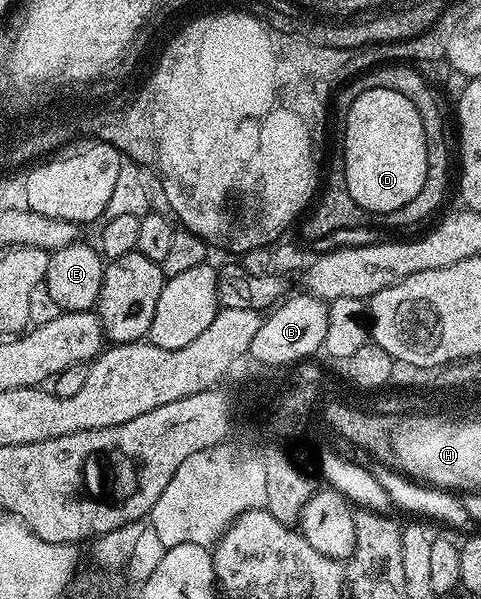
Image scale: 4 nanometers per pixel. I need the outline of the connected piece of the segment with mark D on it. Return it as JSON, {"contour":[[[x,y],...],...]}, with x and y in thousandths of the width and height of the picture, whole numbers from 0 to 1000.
{"contour":[[[778,147],[753,154],[713,192],[715,285],[728,327],[759,354],[796,361],[852,341],[886,301],[886,227],[869,180],[836,154]]]}

